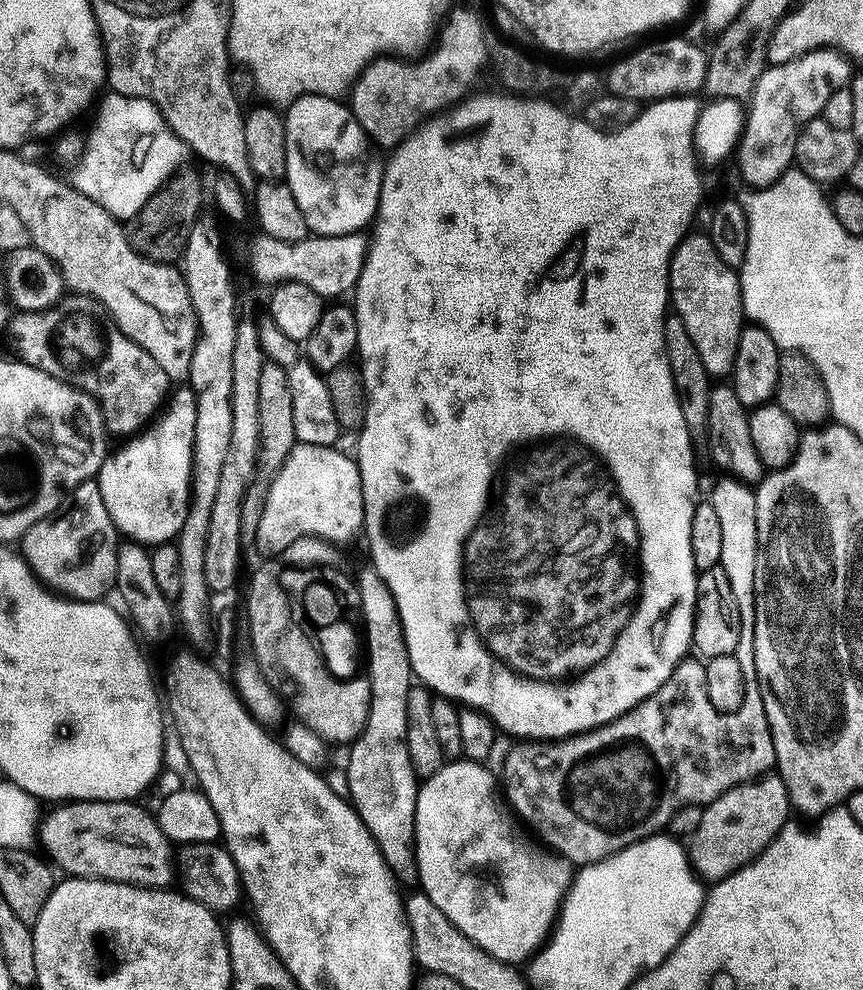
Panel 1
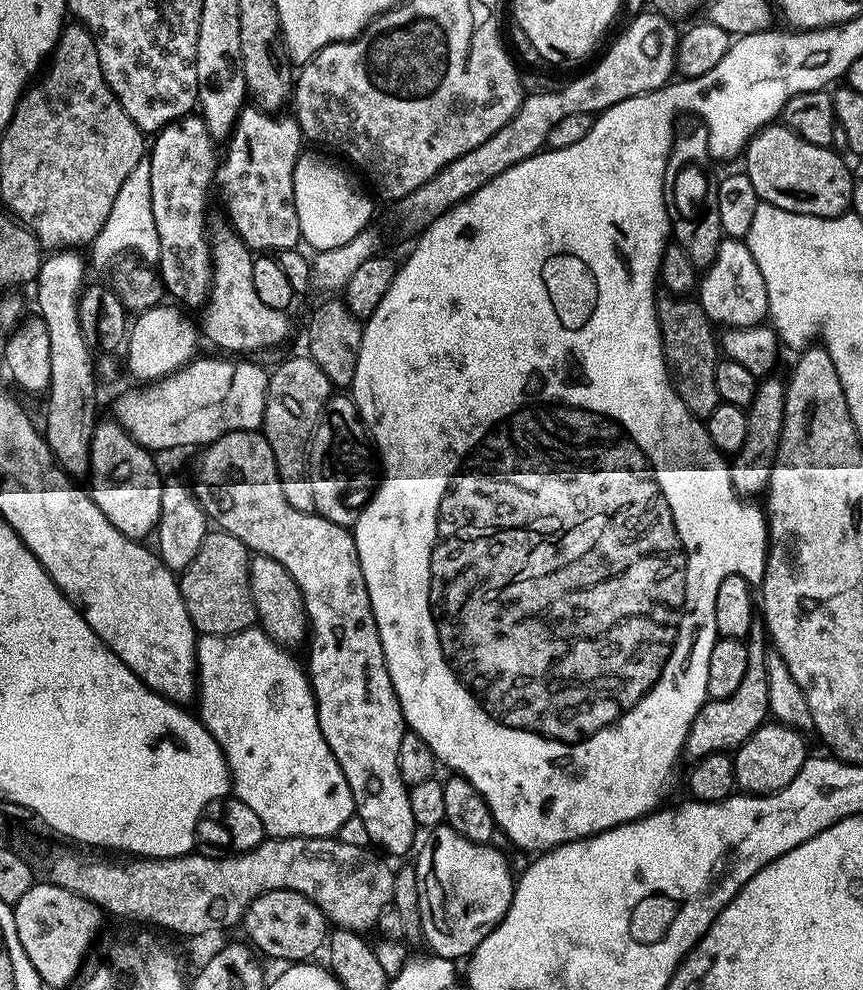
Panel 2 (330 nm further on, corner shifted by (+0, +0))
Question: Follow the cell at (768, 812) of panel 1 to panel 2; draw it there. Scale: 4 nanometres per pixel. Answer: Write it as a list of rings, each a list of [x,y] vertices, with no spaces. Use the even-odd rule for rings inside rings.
[[[766,722],[746,742],[735,749],[736,783],[745,793],[767,794],[782,790],[802,770],[810,755],[805,733],[785,724]]]

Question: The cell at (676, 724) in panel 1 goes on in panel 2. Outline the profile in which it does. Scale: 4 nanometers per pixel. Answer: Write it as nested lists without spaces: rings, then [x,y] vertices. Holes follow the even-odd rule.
[[[748,648],[748,669],[746,678],[742,678],[742,686],[730,696],[722,700],[709,699],[698,710],[694,722],[688,731],[686,745],[687,755],[692,758],[709,756],[715,752],[731,753],[754,734],[769,719],[768,683],[766,682],[766,662],[769,653],[760,656],[760,648]]]

